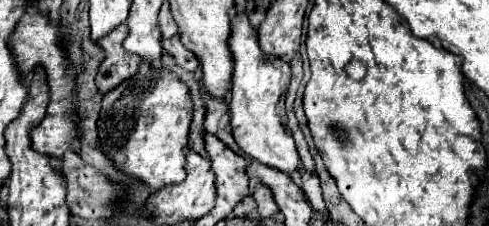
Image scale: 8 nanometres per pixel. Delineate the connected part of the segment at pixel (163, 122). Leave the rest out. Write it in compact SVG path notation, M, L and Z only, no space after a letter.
M161 61L141 63L133 79L119 83L113 91L109 91L109 95L103 95L103 107L97 121L101 149L107 157L115 161L115 165L121 171L143 179L151 187L151 191L159 191L165 185L175 185L185 179L187 161L185 161L183 149L187 147L191 119L193 119L193 103L189 97L189 87Z

